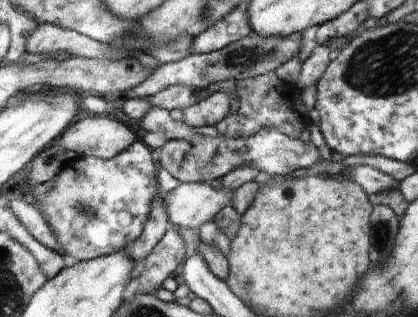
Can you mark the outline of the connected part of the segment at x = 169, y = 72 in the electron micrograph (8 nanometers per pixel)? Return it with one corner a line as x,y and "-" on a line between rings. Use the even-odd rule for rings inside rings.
251,32
244,38
238,39
220,50
206,54
187,55
183,59
167,62
156,67
138,86
133,88
137,98
148,98
159,93
167,86
175,84
190,88
206,89
214,83
225,79
244,80
253,79
260,75
274,72
283,63
288,62
299,53
302,37
300,35
288,38
260,36
257,32

